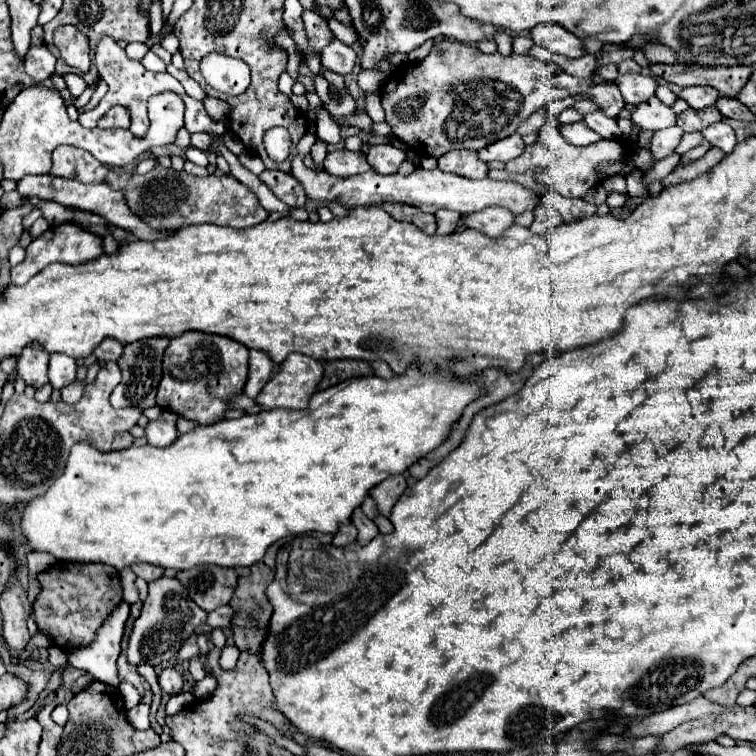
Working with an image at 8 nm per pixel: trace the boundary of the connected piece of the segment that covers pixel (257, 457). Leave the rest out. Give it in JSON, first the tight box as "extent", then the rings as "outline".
{"extent":[20,368,480,570],"outline":[[[410,368],[402,376],[394,376],[390,380],[378,378],[378,376],[362,376],[352,378],[346,382],[340,382],[338,386],[332,386],[328,390],[316,391],[308,408],[304,410],[266,410],[258,414],[244,414],[234,420],[222,420],[210,426],[196,426],[194,430],[180,434],[168,448],[156,448],[150,444],[144,446],[130,446],[126,450],[110,450],[100,452],[96,446],[88,442],[76,442],[70,450],[64,474],[52,484],[44,496],[32,498],[20,516],[20,532],[26,538],[26,544],[32,552],[48,552],[56,560],[66,562],[100,562],[114,566],[116,570],[124,570],[132,564],[156,564],[162,568],[174,568],[174,570],[188,570],[196,564],[216,564],[224,568],[234,566],[252,566],[254,562],[262,560],[266,548],[274,544],[276,540],[284,536],[304,534],[304,532],[328,532],[334,534],[340,524],[350,522],[350,516],[356,506],[362,504],[364,496],[370,492],[372,486],[380,484],[392,474],[402,474],[406,468],[410,468],[416,460],[432,452],[436,446],[440,446],[448,438],[448,430],[456,422],[456,418],[462,416],[462,410],[468,402],[476,400],[480,394],[480,388],[476,384],[466,384],[448,376],[438,374],[422,374],[418,368]]]}

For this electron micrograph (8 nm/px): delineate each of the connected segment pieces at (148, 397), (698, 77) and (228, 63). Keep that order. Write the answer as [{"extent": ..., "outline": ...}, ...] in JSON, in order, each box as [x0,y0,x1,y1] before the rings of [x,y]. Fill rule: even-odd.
[{"extent":[110,336,170,408],"outline":[[[162,336],[152,340],[138,340],[136,344],[126,344],[124,352],[118,360],[118,366],[122,370],[122,382],[114,388],[110,402],[114,408],[126,408],[126,406],[140,406],[150,408],[156,404],[156,388],[162,378],[162,356],[170,340],[164,340]]]},{"extent":[648,64,750,98],"outline":[[[650,64],[648,70],[654,76],[664,78],[666,82],[678,84],[680,88],[696,86],[696,84],[698,86],[712,86],[722,96],[730,96],[730,98],[736,98],[740,88],[750,78],[750,68],[748,66],[704,68],[700,64],[694,64],[694,66],[682,66],[682,70],[676,70],[676,66],[672,66],[672,64]]]},{"extent":[200,52,250,96],"outline":[[[212,52],[202,58],[200,72],[210,86],[220,92],[237,96],[250,85],[250,68],[242,60]]]}]

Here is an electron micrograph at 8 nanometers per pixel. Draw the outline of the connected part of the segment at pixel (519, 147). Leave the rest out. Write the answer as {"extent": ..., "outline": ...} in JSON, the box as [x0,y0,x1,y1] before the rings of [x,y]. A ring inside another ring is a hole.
{"extent":[478,134,524,162],"outline":[[[512,134],[512,136],[504,138],[504,140],[498,140],[496,144],[488,144],[488,148],[478,150],[478,158],[482,162],[492,162],[492,160],[508,162],[508,160],[518,158],[522,152],[524,152],[522,138],[518,134]]]}

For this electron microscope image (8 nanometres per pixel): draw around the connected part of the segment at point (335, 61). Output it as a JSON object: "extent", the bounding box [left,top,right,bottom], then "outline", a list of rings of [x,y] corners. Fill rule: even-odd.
{"extent":[322,40,356,76],"outline":[[[334,40],[332,44],[328,44],[322,50],[322,66],[326,70],[330,70],[330,72],[336,72],[336,74],[346,76],[348,72],[352,72],[354,62],[356,62],[354,50],[350,46],[342,44],[340,40]]]}

